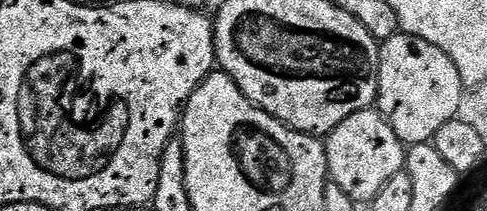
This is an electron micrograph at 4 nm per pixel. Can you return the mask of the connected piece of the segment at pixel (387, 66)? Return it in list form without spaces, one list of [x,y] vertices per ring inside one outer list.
[[[398,34],[380,44],[380,99],[378,111],[388,120],[388,124],[398,134],[406,146],[427,144],[435,141],[438,130],[446,122],[457,119],[460,104],[464,101],[466,89],[458,74],[458,66],[436,44],[426,42],[417,36]]]

